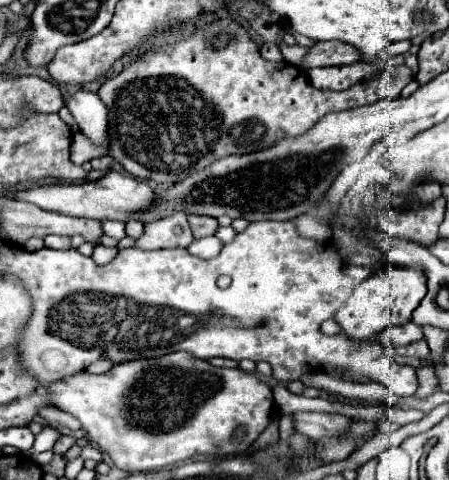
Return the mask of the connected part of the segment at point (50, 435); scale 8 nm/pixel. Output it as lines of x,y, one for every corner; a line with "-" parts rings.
43,428
43,430
41,430
41,434
35,437
35,444
33,444
33,447
23,454
32,459
33,455
35,454
51,450
57,438
59,438
59,432
57,432
57,430

